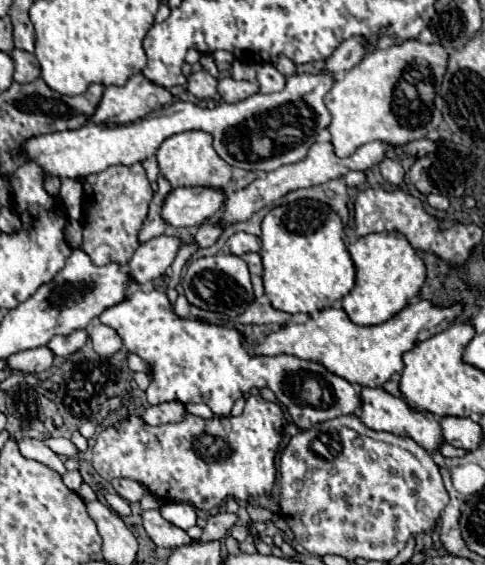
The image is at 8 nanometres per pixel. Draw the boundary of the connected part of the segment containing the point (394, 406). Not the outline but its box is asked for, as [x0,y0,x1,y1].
[359,387,443,453]

